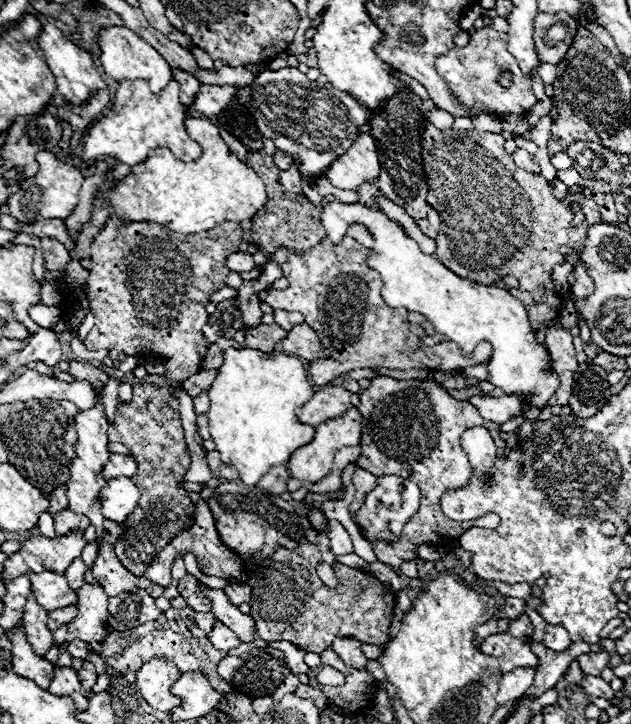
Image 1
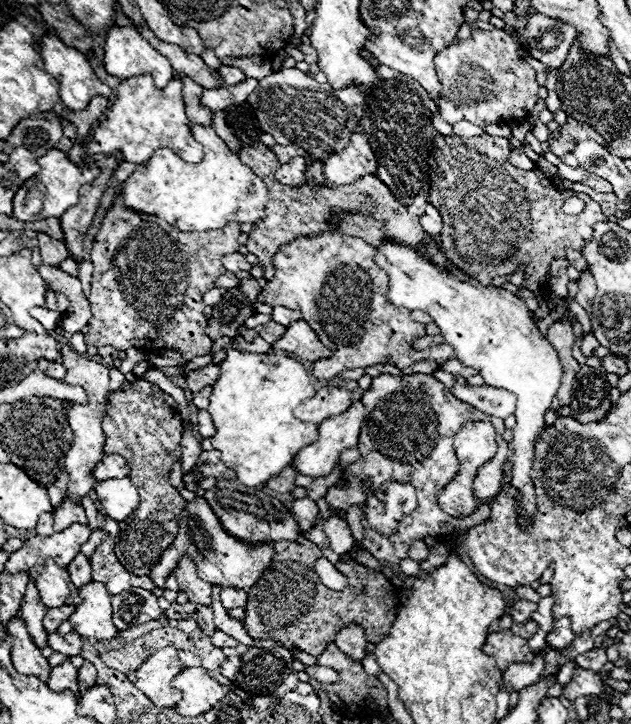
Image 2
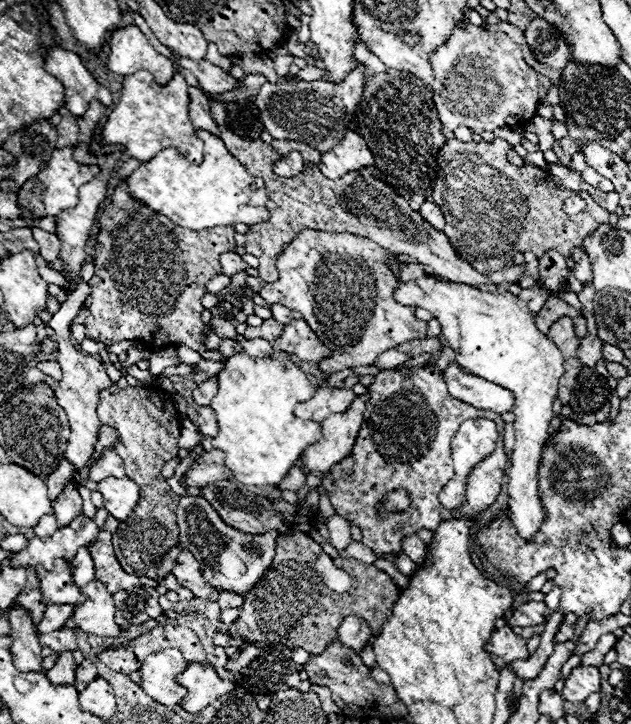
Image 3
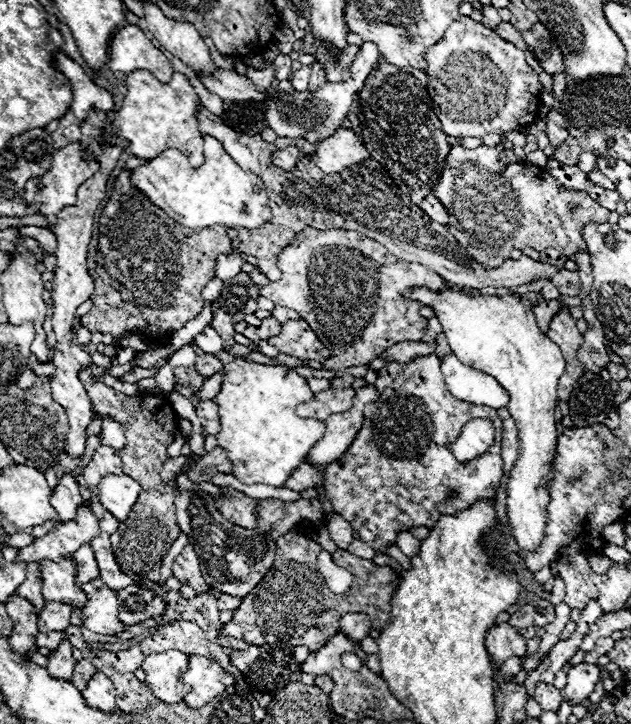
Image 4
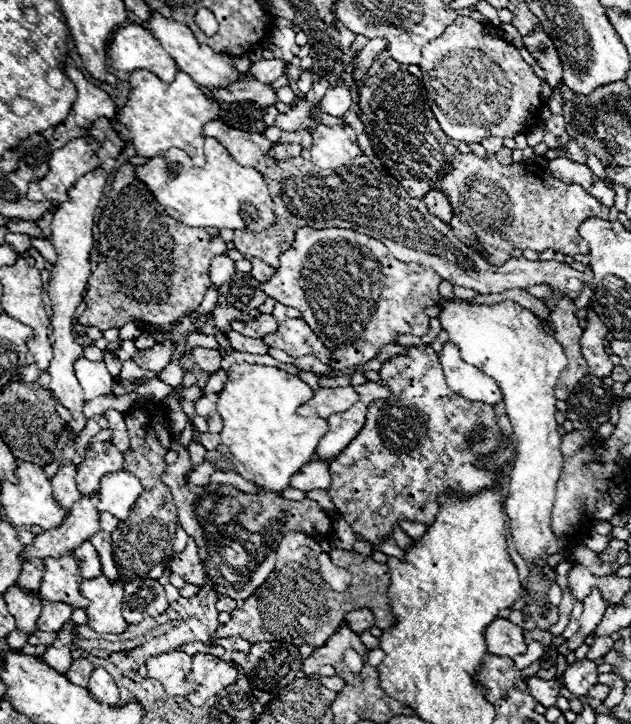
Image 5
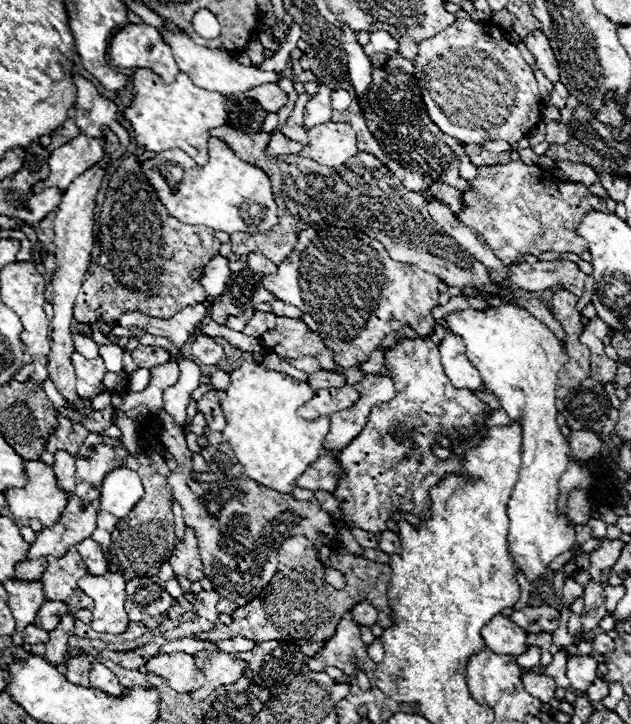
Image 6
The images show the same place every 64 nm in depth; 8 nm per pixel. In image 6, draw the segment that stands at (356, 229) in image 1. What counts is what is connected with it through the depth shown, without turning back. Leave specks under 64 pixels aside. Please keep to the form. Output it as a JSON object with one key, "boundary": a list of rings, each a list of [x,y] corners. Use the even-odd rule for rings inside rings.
{"boundary":[[[222,126],[220,130],[212,130],[212,136],[228,142],[234,154],[244,162],[252,162],[254,166],[260,166],[266,174],[270,174],[272,192],[276,194],[278,204],[280,220],[276,226],[272,226],[272,230],[264,234],[236,232],[230,236],[230,248],[234,254],[262,252],[270,260],[280,264],[294,250],[302,224],[312,228],[320,224],[340,226],[364,232],[370,238],[380,240],[396,262],[420,266],[422,270],[428,270],[430,274],[442,278],[448,286],[474,284],[478,290],[480,286],[486,286],[490,294],[494,294],[494,286],[490,284],[486,266],[472,254],[468,254],[452,236],[444,234],[444,230],[440,230],[428,214],[424,196],[406,192],[376,156],[360,150],[342,168],[324,168],[322,164],[300,156],[268,156],[264,148],[270,134],[264,132],[248,136],[230,126]],[[556,260],[556,262],[516,262],[510,264],[510,284],[522,290],[540,292],[552,286],[564,286],[566,290],[572,290],[572,294],[582,296],[584,294],[584,280],[586,274],[576,266],[576,262],[570,260]]]}

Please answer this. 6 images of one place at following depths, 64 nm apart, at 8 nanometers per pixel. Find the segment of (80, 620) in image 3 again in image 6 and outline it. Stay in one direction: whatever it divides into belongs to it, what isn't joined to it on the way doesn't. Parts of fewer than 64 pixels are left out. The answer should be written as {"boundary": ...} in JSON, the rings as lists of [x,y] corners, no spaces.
{"boundary":[[[108,572],[104,576],[84,576],[80,580],[80,590],[84,590],[92,600],[92,628],[106,634],[122,634],[130,620],[124,610],[126,602],[126,580],[122,574]]]}

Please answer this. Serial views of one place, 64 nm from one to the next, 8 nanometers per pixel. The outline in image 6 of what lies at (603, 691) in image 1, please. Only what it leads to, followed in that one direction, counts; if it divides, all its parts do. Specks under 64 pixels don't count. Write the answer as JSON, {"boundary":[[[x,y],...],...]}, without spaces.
{"boundary":[[[568,654],[566,676],[570,678],[570,684],[574,690],[584,692],[596,680],[596,668],[598,668],[598,662],[592,654],[584,654],[584,656]]]}

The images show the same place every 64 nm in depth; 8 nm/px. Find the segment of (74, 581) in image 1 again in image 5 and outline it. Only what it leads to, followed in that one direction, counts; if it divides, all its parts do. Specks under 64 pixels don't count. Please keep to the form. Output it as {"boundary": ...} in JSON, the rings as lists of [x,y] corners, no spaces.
{"boundary":[[[84,542],[80,548],[74,550],[76,556],[80,558],[80,566],[82,566],[82,578],[92,578],[92,576],[100,576],[102,568],[100,568],[100,556],[96,552],[96,548],[92,546],[92,542]]]}

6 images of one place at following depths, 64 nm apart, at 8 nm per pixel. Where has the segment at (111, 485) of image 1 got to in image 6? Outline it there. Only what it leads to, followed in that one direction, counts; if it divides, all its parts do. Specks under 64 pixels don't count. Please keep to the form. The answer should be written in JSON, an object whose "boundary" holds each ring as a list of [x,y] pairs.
{"boundary":[[[126,466],[112,470],[102,482],[100,508],[112,512],[118,518],[124,518],[144,496],[144,486],[140,476]]]}

